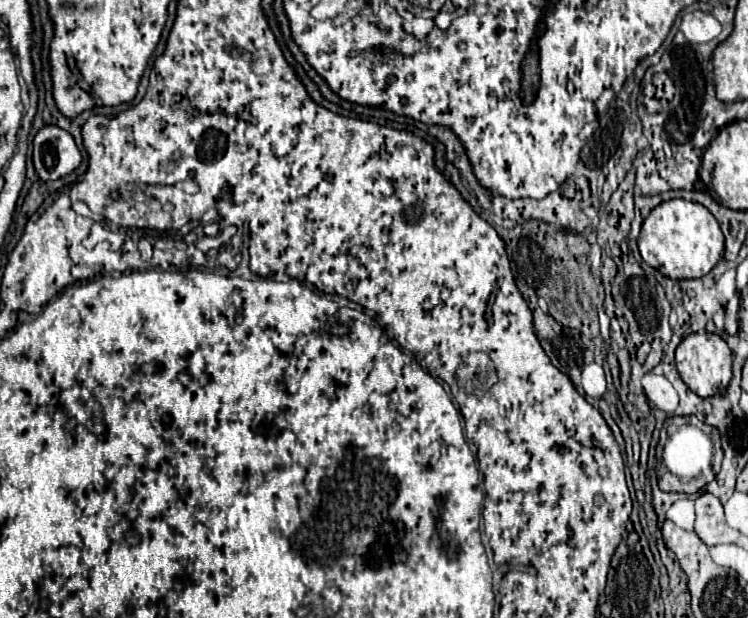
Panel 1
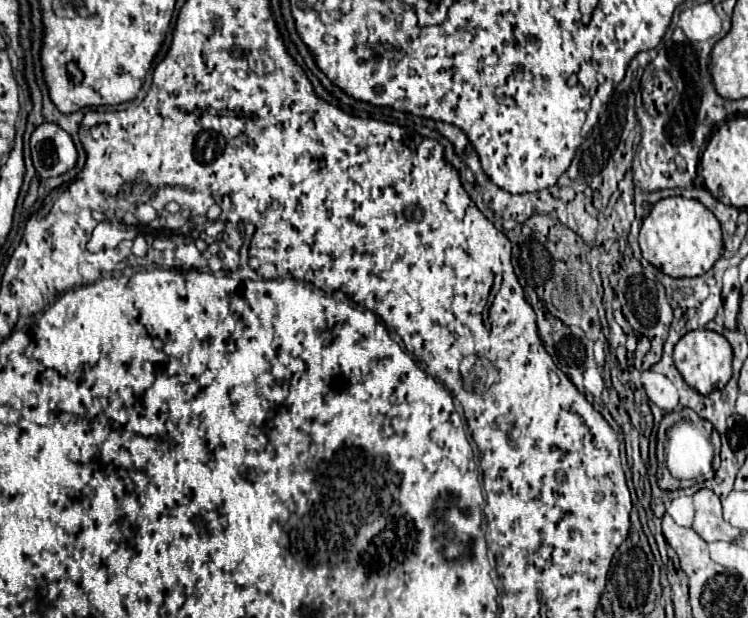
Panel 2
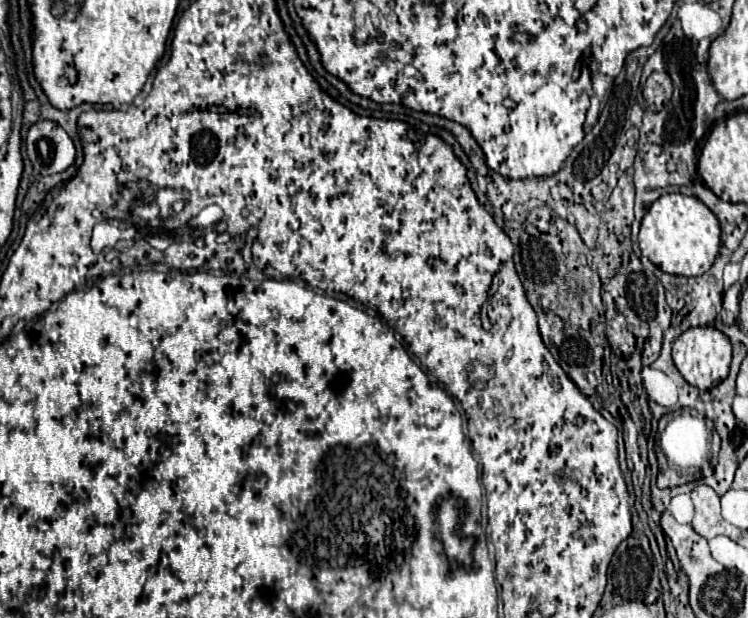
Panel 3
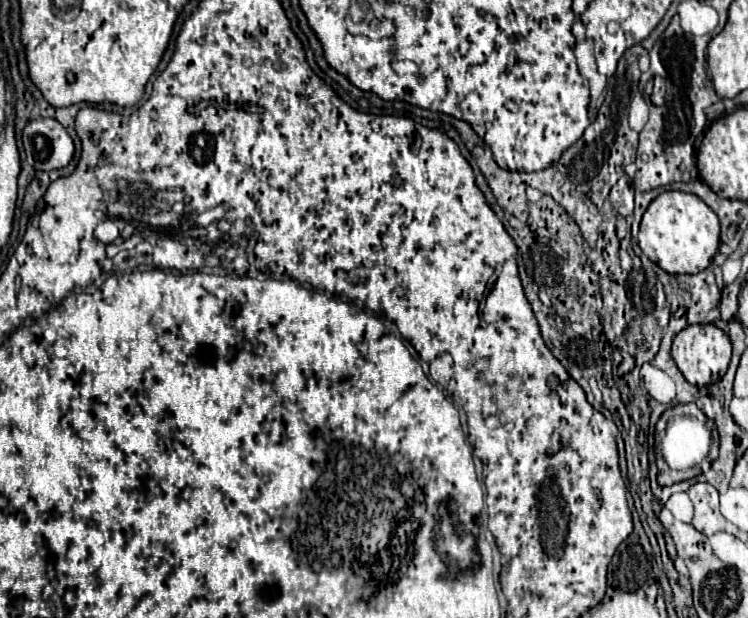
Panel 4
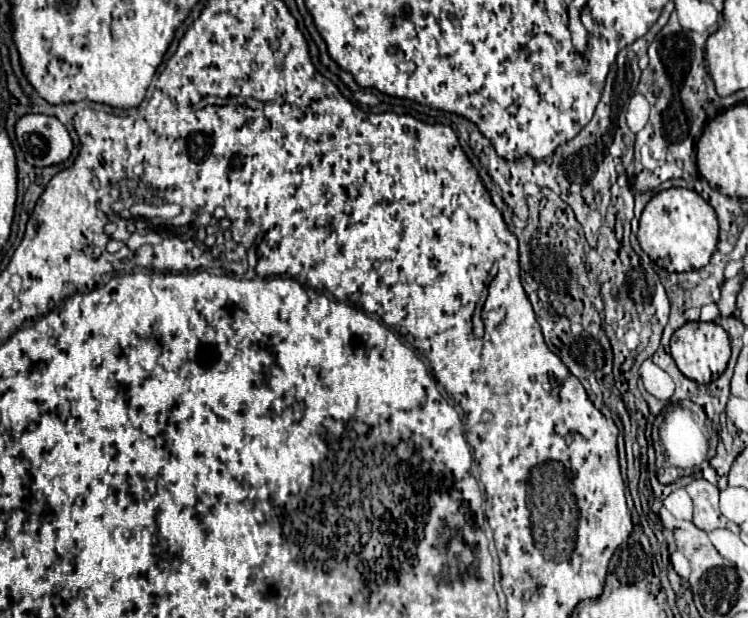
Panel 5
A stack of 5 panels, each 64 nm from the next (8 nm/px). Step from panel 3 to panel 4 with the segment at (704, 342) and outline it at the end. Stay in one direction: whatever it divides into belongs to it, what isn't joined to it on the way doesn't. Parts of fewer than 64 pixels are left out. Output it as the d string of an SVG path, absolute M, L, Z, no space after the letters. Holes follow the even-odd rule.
M692 324L674 336L672 342L672 358L684 378L694 386L708 386L718 382L728 370L728 362L732 356L732 344L726 332L722 332L714 324Z

